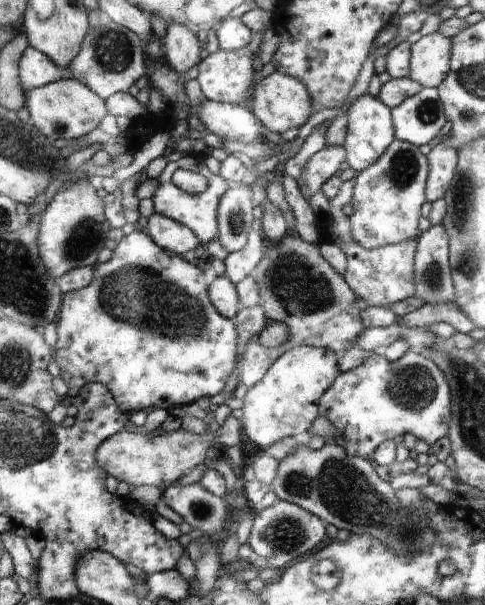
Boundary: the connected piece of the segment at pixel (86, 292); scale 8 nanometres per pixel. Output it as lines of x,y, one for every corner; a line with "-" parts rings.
140,228
134,230
133,233
124,235
112,250
110,259
105,263
100,262
94,267
94,275
90,285
78,291
66,293
64,303
61,305
61,316
58,317
58,321
55,324
58,340
54,347
54,349
57,349
54,361
60,367
59,376
68,385
67,394
75,398
80,395
81,389
86,384
102,383
102,385
106,385
109,388
110,393
117,400
117,405
127,415
140,410
149,411
158,408
168,410
178,407
178,405
194,404
200,397
206,397
208,393
213,398
216,393
220,394
220,391
224,391
226,381
229,381
229,377
237,371
237,365
239,364
237,349
240,347
240,337
236,322
218,313
216,306
210,303
210,297
208,297
208,291
206,291
206,279
204,279
202,269
196,267
195,264
188,263
183,256
172,254
171,251
162,249
148,233
144,233

